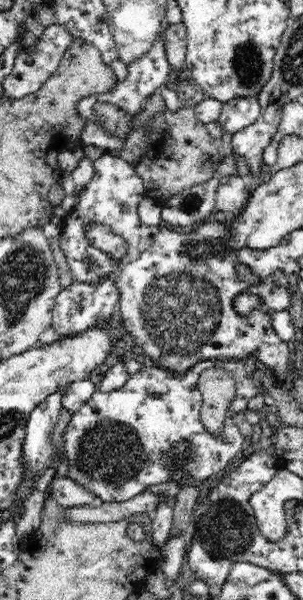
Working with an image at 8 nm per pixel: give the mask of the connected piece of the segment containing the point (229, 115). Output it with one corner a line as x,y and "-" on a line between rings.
237,97
223,102
218,122
223,131
234,134
255,123
260,111
257,97

